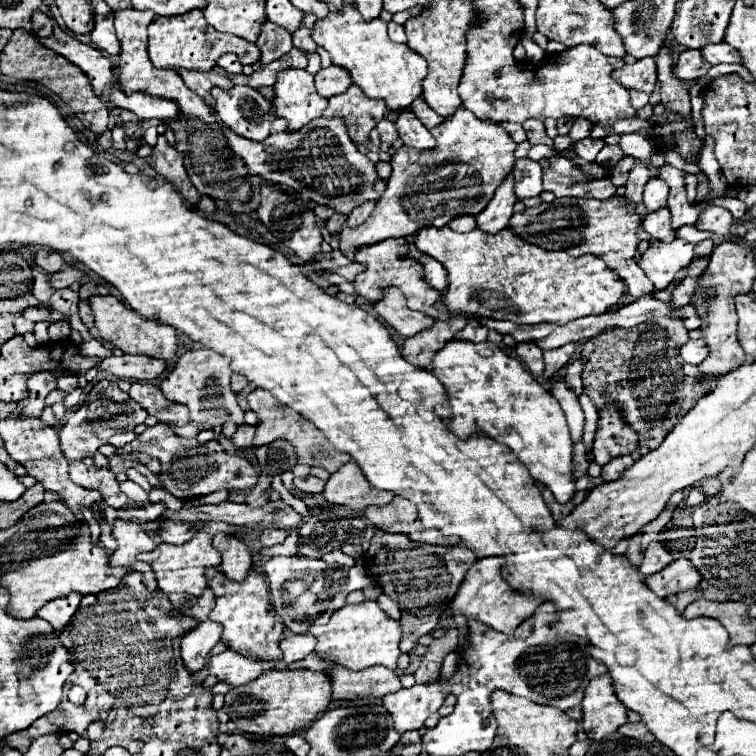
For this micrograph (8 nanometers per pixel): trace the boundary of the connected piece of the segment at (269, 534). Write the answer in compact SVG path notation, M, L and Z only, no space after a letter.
M263 530L261 532L261 544L263 546L273 546L273 544L281 544L287 538L289 532L285 530Z

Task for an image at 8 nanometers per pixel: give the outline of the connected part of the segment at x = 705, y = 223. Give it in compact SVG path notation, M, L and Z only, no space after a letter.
M707 206L701 212L699 220L695 222L695 228L707 230L707 232L713 232L713 234L719 234L719 236L727 236L733 228L733 216L723 206Z

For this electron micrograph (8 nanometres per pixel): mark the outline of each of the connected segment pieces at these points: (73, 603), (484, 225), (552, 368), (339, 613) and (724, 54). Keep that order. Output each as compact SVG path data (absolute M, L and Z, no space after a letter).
M71 592L71 594L63 596L63 598L51 600L51 602L47 602L47 604L37 612L37 616L43 618L43 620L47 620L47 622L55 628L55 632L61 632L61 630L67 626L67 622L71 620L71 616L75 614L81 598L83 598L81 594Z
M511 174L503 180L503 184L499 184L491 204L487 204L487 208L477 216L477 228L481 228L483 232L497 234L509 224L509 218L513 214L513 204L517 202L513 184L515 178Z
M565 344L565 346L559 346L555 350L545 350L543 352L543 358L545 358L545 378L553 376L561 366L565 366L571 356L575 352L575 344Z
M365 600L359 604L345 604L343 608L335 610L325 626L311 624L309 634L317 638L315 652L335 660L337 664L351 668L351 670L363 670L375 664L387 666L389 670L397 670L397 660L401 656L399 640L401 640L401 624L399 620L389 618L375 600Z
M719 42L719 44L707 44L701 48L701 54L703 58L709 62L709 64L721 64L721 62L737 62L741 64L741 56L735 48L731 48L727 42Z

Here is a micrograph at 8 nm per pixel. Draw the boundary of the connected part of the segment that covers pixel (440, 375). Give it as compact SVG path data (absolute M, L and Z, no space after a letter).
M449 340L441 352L435 352L431 366L433 376L447 392L447 400L435 406L435 414L447 422L455 436L467 438L471 432L485 432L497 442L507 444L527 466L529 474L545 484L561 504L573 498L573 446L565 414L521 360L507 356L491 342L471 344L467 340Z

